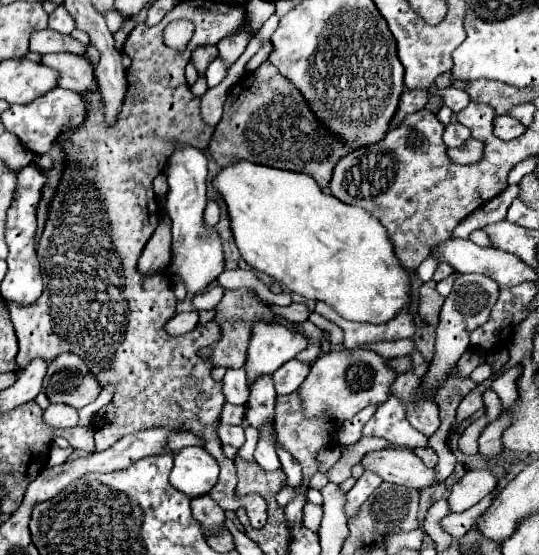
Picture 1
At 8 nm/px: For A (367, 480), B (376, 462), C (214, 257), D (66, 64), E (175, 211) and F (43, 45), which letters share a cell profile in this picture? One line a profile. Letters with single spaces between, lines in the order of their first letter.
A
B
C E
D
F

